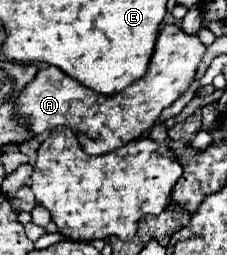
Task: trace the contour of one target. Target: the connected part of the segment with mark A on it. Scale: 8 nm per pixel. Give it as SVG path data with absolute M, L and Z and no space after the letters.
M164 25L158 35L148 73L134 85L116 95L102 97L100 93L94 93L80 81L62 73L58 67L46 67L40 69L36 77L24 87L20 97L16 97L16 117L26 119L28 129L36 135L56 127L72 129L80 147L88 155L110 153L148 131L160 113L190 87L204 53L206 45L198 43L196 35L186 35L176 25Z

